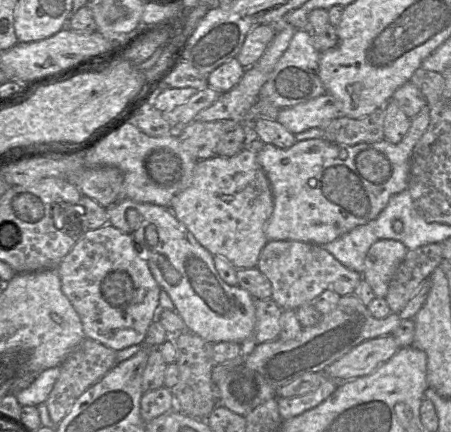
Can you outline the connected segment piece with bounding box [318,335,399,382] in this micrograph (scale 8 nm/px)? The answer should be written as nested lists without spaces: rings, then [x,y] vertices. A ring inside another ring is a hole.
[[[392,335],[381,336],[374,339],[370,339],[354,347],[350,352],[348,352],[343,357],[341,357],[340,359],[329,365],[323,372],[318,372],[318,373],[324,373],[327,377],[338,382],[367,376],[373,373],[379,366],[387,362],[398,350],[399,347]]]

